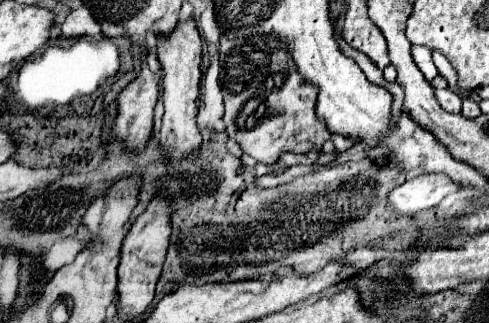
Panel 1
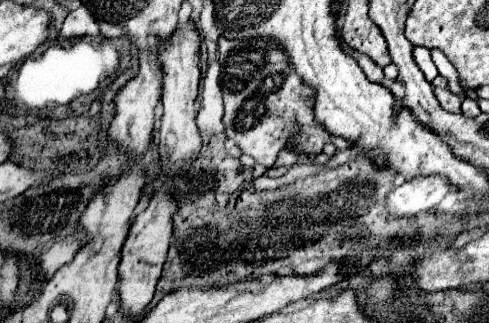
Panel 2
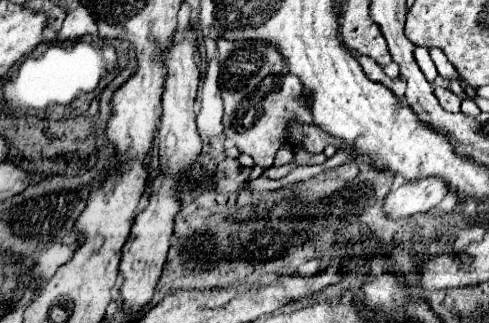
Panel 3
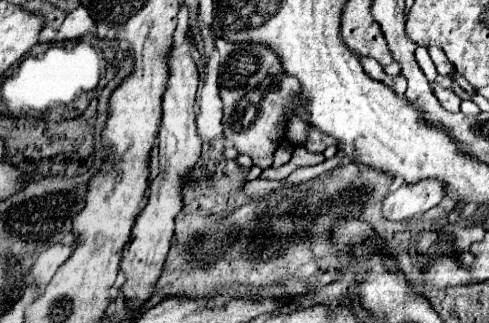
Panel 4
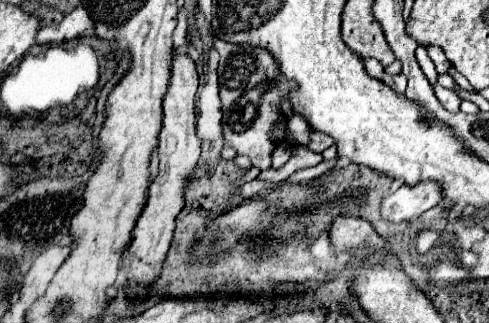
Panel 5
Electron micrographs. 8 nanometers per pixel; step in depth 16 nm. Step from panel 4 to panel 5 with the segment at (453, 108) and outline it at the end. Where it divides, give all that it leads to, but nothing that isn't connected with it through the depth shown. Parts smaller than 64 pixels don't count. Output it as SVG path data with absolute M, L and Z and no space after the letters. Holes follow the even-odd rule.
M436 84L434 92L436 92L436 98L442 102L442 106L448 112L460 112L460 96L454 90L448 90L448 88L442 88L440 84Z

